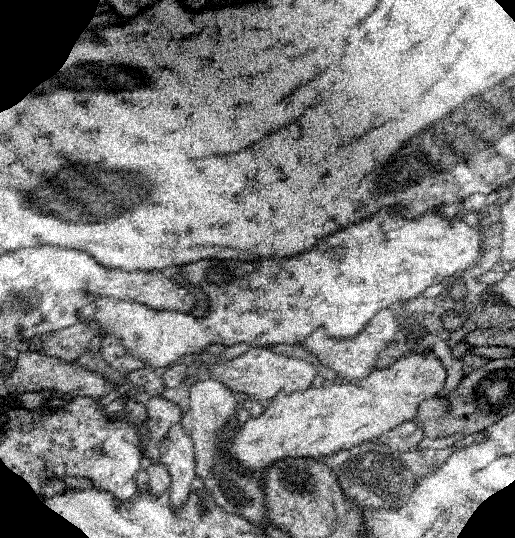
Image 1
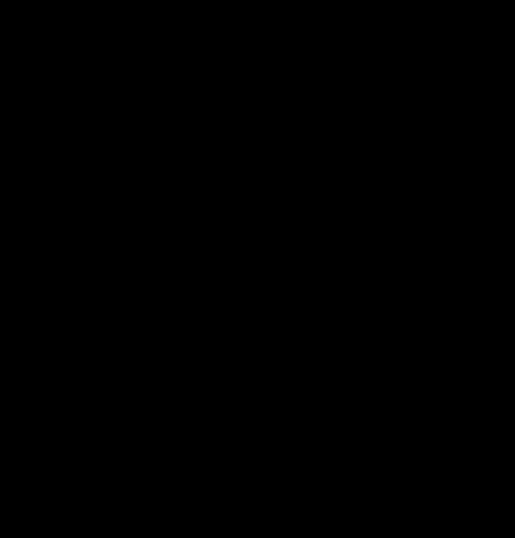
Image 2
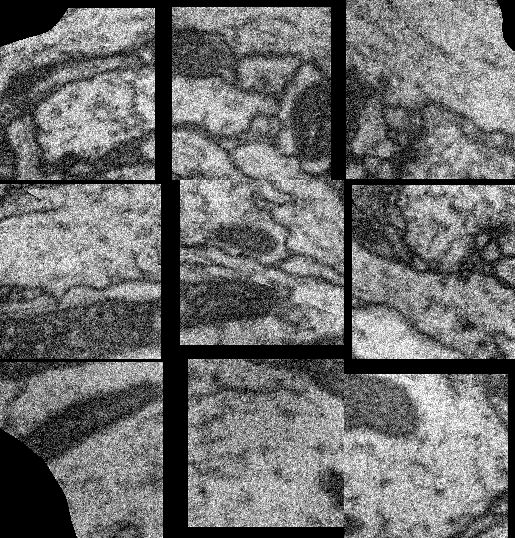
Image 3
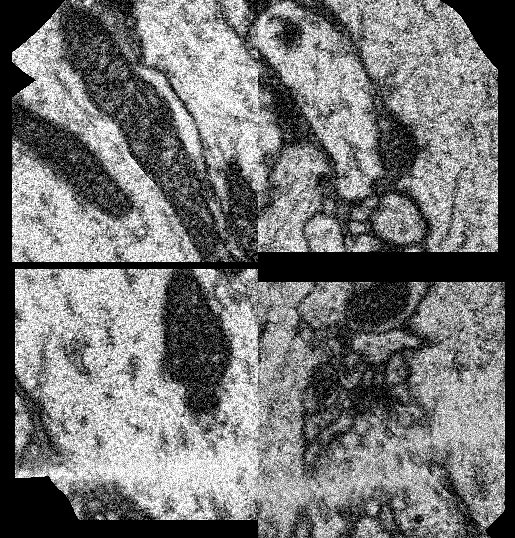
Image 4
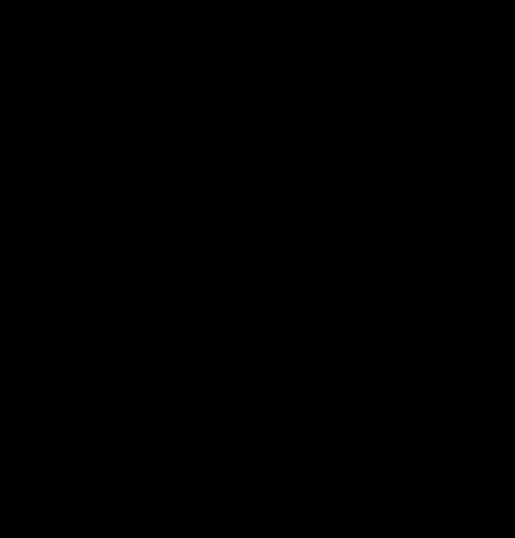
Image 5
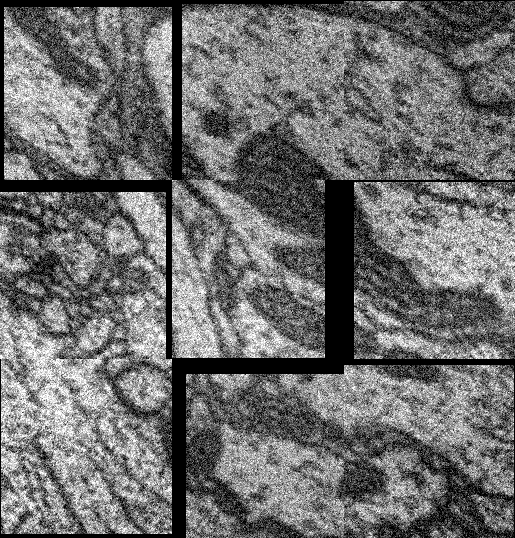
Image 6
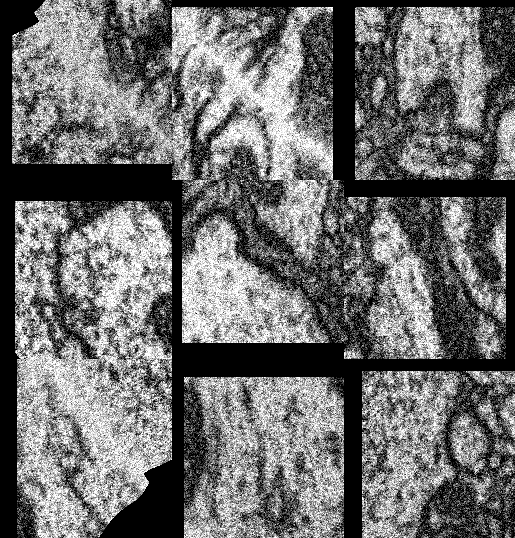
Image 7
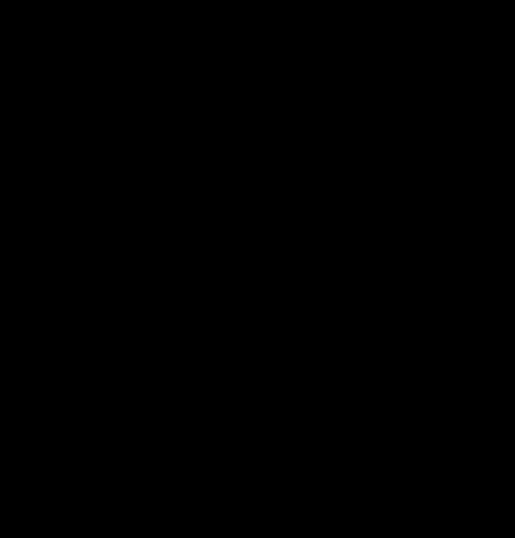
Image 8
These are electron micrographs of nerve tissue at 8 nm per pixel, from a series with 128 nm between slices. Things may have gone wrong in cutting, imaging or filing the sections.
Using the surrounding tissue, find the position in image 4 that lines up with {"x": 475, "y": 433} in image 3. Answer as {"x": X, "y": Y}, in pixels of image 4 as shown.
{"x": 245, "y": 503}

